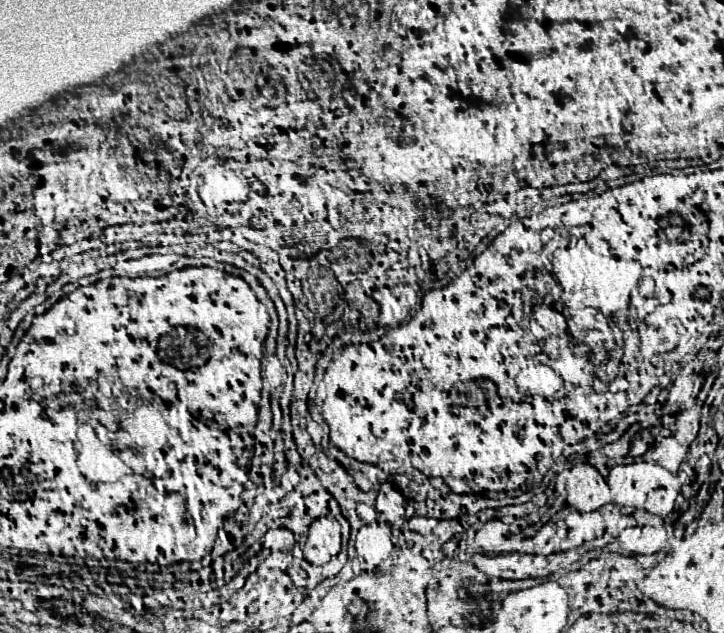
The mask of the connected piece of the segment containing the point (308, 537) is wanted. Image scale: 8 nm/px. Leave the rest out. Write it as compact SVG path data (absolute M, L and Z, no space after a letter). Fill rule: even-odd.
M330 517L314 519L304 533L304 559L312 565L324 565L340 551L340 525Z

